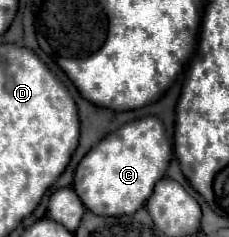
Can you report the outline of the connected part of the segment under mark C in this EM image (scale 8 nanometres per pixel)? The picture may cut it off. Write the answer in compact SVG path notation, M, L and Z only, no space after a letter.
M145 117L131 121L107 135L95 145L77 165L73 189L85 207L103 217L131 215L145 205L145 199L153 193L153 187L163 179L171 159L171 141L163 123L157 117Z

